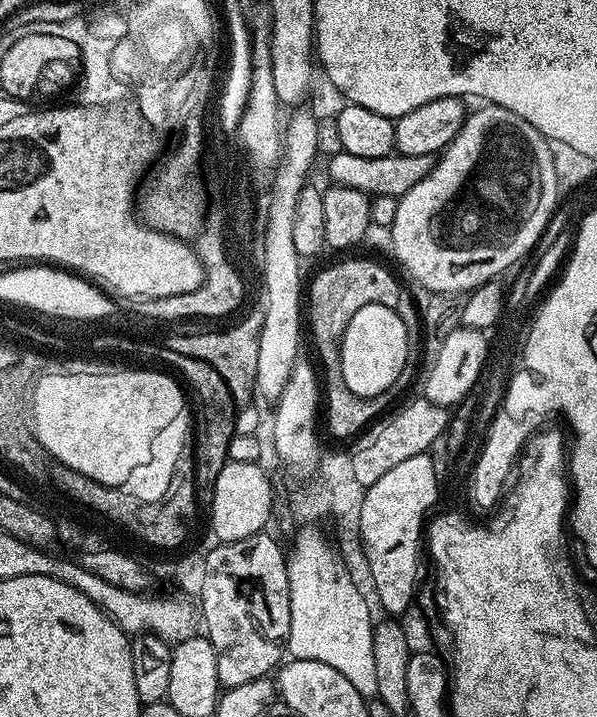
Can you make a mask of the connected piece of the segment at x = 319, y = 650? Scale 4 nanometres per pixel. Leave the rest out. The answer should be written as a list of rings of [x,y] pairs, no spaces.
[[[304,526],[296,536],[296,545],[287,553],[288,581],[290,582],[290,634],[287,655],[297,660],[313,660],[326,662],[326,666],[334,666],[354,690],[365,698],[376,696],[378,678],[374,674],[374,642],[372,630],[374,625],[370,613],[366,610],[365,601],[357,593],[357,588],[345,576],[344,566],[337,549],[319,532],[316,526]]]

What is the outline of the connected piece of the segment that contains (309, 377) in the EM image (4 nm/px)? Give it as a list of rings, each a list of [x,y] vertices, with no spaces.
[[[304,362],[293,366],[293,372],[286,382],[281,396],[274,403],[276,413],[272,416],[272,444],[280,455],[280,460],[296,472],[312,474],[322,457],[320,444],[316,441],[316,411],[322,408],[322,384],[315,367]]]

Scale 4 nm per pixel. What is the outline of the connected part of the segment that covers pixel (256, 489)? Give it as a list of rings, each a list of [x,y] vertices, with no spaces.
[[[229,460],[222,474],[218,474],[218,482],[214,486],[210,505],[212,532],[217,536],[215,538],[217,541],[250,538],[269,527],[268,519],[272,516],[272,484],[260,467],[259,463]]]

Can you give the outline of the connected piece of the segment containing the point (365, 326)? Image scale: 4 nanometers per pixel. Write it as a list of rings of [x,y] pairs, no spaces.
[[[377,304],[362,306],[362,310],[350,318],[350,326],[346,326],[340,347],[340,365],[342,378],[346,378],[346,386],[350,386],[354,394],[366,397],[386,391],[409,367],[406,326],[404,320],[398,318],[396,309]]]

